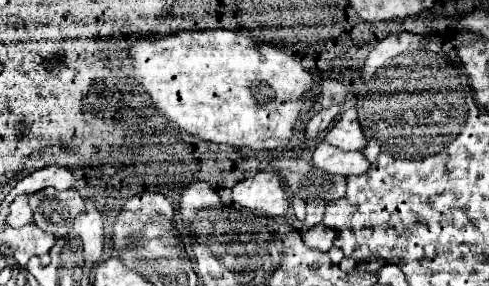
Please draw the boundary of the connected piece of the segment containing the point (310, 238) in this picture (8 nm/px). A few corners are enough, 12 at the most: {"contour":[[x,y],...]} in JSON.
{"contour":[[322,223],[302,233],[308,247],[328,251],[334,231]]}

